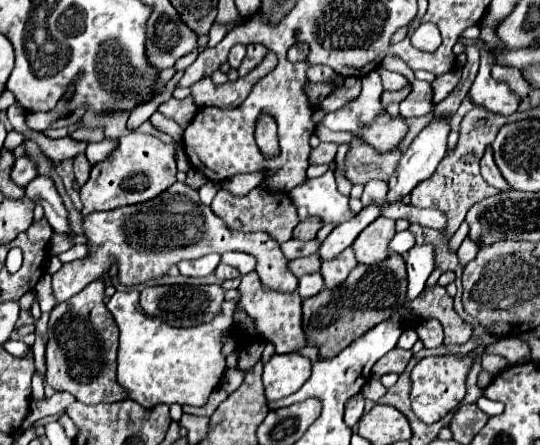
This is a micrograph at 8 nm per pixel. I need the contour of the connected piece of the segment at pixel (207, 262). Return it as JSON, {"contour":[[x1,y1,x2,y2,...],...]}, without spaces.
{"contour":[[209,253,209,255,203,255,199,259,193,259,193,261,179,261,177,267,179,267,181,275,205,277,205,275,211,275,215,271,215,267,219,265,219,259,221,259,221,255]]}

